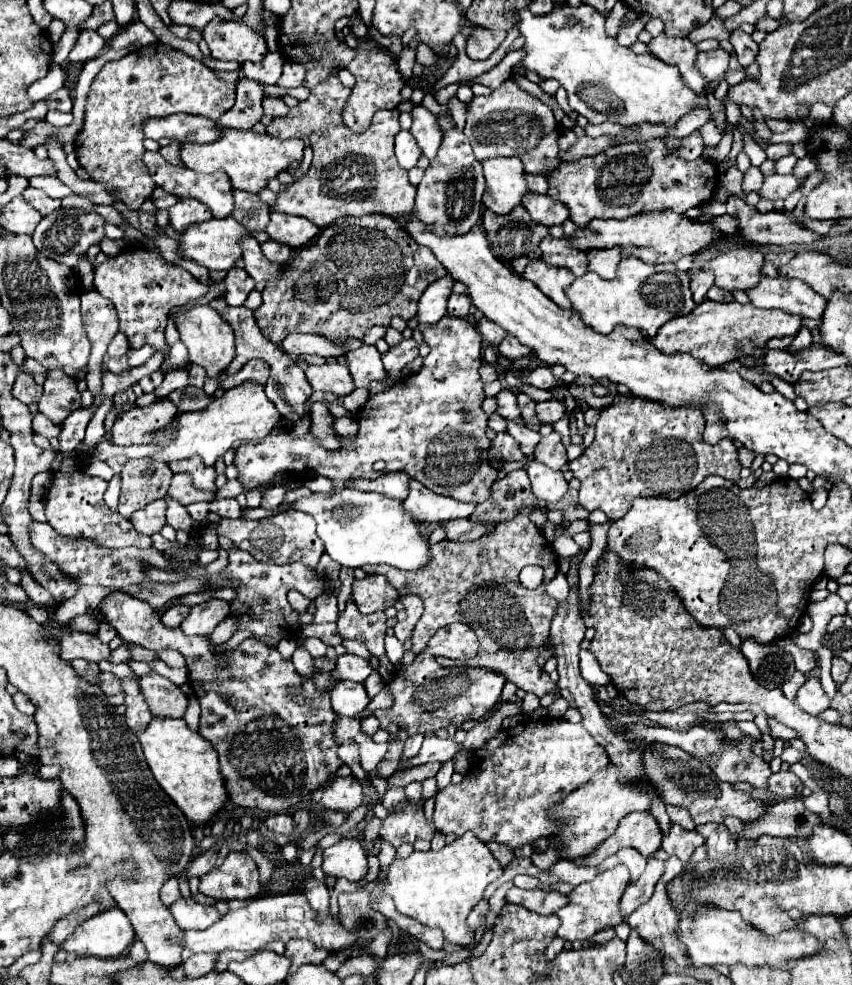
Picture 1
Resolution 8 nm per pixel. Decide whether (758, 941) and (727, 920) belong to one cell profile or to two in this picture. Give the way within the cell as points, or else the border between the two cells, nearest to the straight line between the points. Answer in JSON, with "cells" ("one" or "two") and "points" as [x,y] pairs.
{"cells":"one","points":[[740,935]]}

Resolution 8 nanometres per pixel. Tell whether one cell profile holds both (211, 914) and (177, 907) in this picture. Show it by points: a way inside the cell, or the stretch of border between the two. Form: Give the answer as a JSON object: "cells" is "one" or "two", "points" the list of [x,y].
{"cells":"one","points":[[210,918]]}

